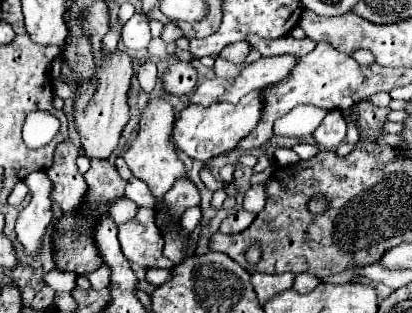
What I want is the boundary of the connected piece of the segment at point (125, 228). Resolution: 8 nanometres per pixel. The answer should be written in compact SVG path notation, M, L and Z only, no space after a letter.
M139 207L137 215L119 225L119 243L123 255L147 269L173 269L173 263L163 257L163 237L155 223L155 211Z

